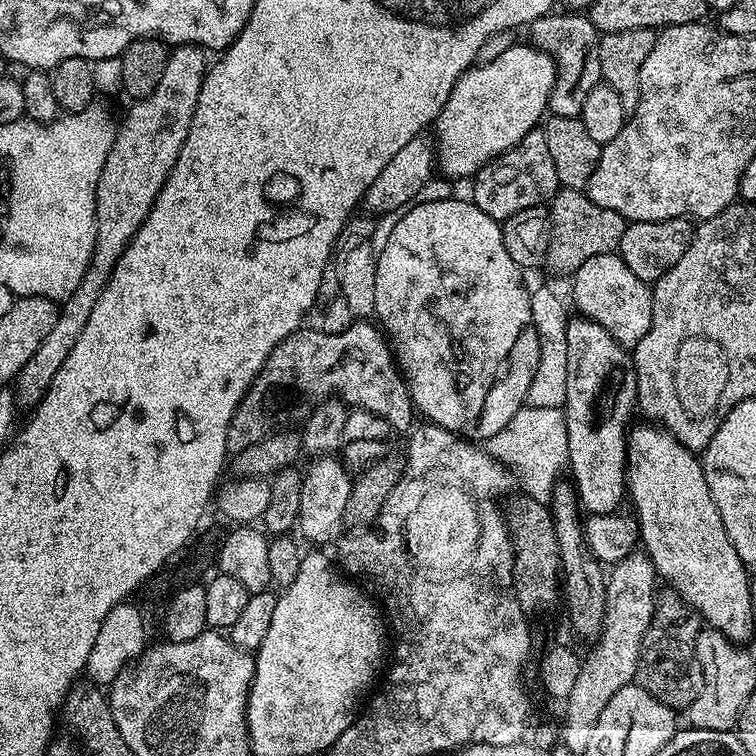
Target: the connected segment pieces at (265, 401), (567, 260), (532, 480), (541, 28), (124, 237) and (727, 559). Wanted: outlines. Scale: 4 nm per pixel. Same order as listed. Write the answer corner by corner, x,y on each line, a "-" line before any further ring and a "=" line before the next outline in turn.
357,322
342,334
323,330
315,332
309,326
291,332
272,351
268,365
257,374
255,382
244,395
244,401
230,424
229,449
233,453
241,452
285,426
299,425
309,415
310,409
320,405
321,400
335,396
353,409
364,408
386,418
397,433
407,433
413,427
412,412
414,416
408,381
397,365
385,333
375,323
372,324
=
561,187
550,201
552,213
552,237
546,261
547,267
556,272
575,274
578,266
589,258
598,258
598,254
616,252
626,227
622,214
598,206
583,191
=
526,404
498,434
485,441
484,448
494,459
507,465
519,481
521,478
525,495
539,504
549,505
553,490
568,465
569,438
564,411
562,408
538,408
=
549,14
535,20
530,25
530,40
535,47
552,53
552,60
556,63
556,82
548,99
551,115
579,117
582,106
586,106
586,94
590,94
590,90
594,90
602,80
598,58
602,33
593,26
587,15
556,15
=
195,44
173,47
162,79
158,81
158,86
154,86
154,94
150,94
145,100
135,101
128,117
116,128
116,140
110,154
106,154
106,166
102,166
102,174
98,178
96,250
92,255
92,265
82,278
78,290
63,301
58,322
54,330
46,334
46,342
38,346
30,362
26,362
20,372
18,400
21,405
39,405
40,400
48,393
52,379
66,362
70,350
74,350
74,342
78,342
78,338
86,330
86,322
90,322
90,314
102,290
108,285
121,254
128,249
129,242
146,222
162,186
172,173
172,167
178,162
178,154
186,142
186,134
198,106
200,87
206,71
204,56
205,49
=
648,426
652,428
636,428
633,427
628,434
628,474
626,477
626,492
630,497
630,504
634,509
634,515
640,522
640,539
642,541
643,551
652,557
652,565
656,568
659,579
667,582
671,587
675,588
676,593
682,596
687,604
690,605
693,612
697,613
701,621
706,622
707,627
717,628
722,634
731,636
737,642
744,642
748,636
748,611
750,605
748,603
748,586
750,583
749,569
740,563
738,558
738,550
732,548
730,542
730,534
724,532
722,526
722,518
716,515
716,507
714,506
714,498
708,493
706,486
706,478
702,475
702,464
699,459
692,460
693,453
684,449
681,444
677,444
674,437
659,426

